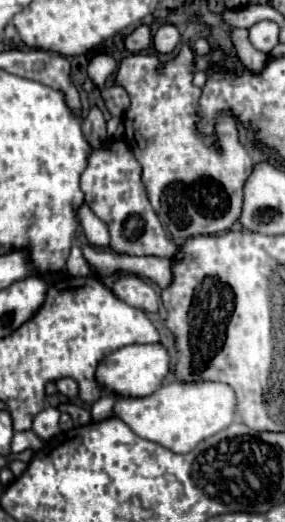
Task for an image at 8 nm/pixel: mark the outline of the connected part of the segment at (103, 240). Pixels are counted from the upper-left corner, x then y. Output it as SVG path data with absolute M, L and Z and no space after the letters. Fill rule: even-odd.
M83 206L83 208L79 210L79 222L81 222L83 230L85 230L87 240L89 240L93 246L99 246L99 248L109 246L109 230L107 230L107 224L105 224L101 218L97 218L97 216L91 212L91 208Z

